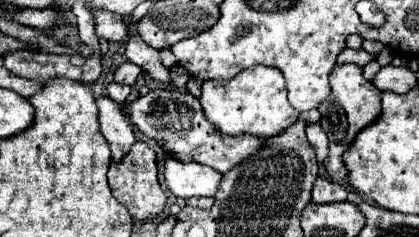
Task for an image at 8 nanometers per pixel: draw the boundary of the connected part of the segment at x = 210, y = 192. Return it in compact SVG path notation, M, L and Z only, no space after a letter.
M167 157L165 161L165 183L175 193L175 197L187 199L195 195L213 197L219 189L221 175L219 171L197 165L197 163L183 163L175 157Z

